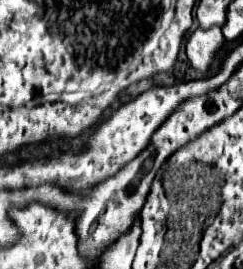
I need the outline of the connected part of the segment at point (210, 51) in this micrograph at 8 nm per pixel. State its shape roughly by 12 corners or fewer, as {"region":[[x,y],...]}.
{"region":[[219,26],[197,28],[187,40],[187,58],[207,74],[223,50]]}

